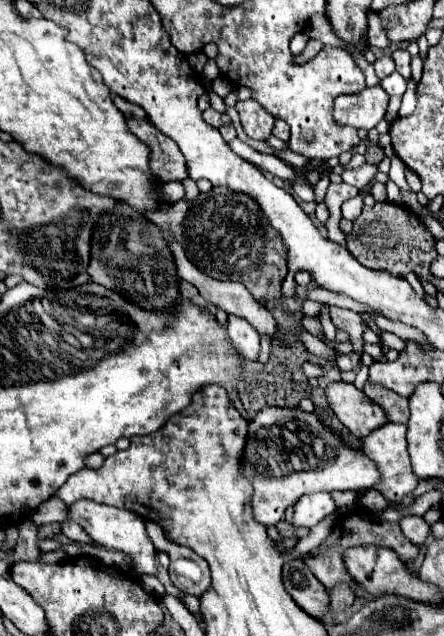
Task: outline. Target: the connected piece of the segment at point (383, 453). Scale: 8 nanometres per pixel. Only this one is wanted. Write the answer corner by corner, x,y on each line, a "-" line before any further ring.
388,422
388,424
380,426
378,430
370,432
370,436
366,436
362,440
362,448
366,448
366,452
370,452
370,458
378,464
378,468
382,468
382,484
378,484
376,490
380,490
388,500
400,502
406,494
410,494
418,486
418,476
412,472
412,466
410,466
404,424

